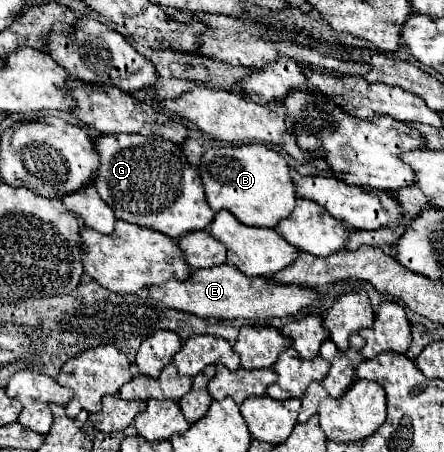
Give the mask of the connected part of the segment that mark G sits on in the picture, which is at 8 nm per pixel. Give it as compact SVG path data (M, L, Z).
M121 133L101 135L95 139L95 151L99 153L99 169L93 183L95 187L87 185L61 197L65 207L81 217L87 227L109 235L117 217L177 239L185 233L205 229L211 223L215 213L207 205L201 177L189 165L179 145L165 139Z

